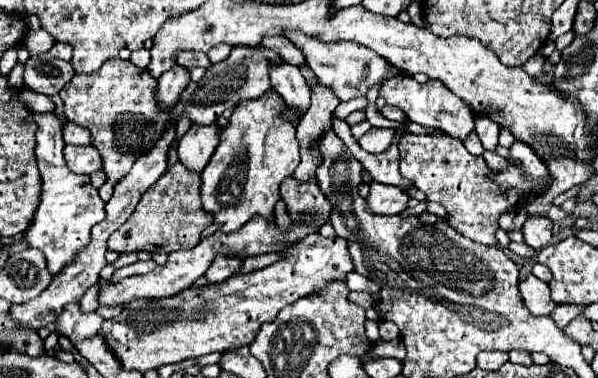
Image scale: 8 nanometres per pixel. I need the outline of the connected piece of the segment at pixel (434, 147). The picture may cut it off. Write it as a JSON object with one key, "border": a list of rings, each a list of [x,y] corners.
{"border":[[[441,130],[423,136],[405,132],[399,140],[399,172],[403,178],[411,180],[415,188],[425,192],[427,200],[435,200],[447,210],[445,222],[451,228],[459,230],[465,238],[487,246],[497,244],[495,232],[499,230],[501,214],[523,206],[539,180],[551,176],[547,164],[525,142],[515,140],[509,148],[507,168],[495,172],[487,166],[483,156],[469,154],[461,140],[451,138]]]}

